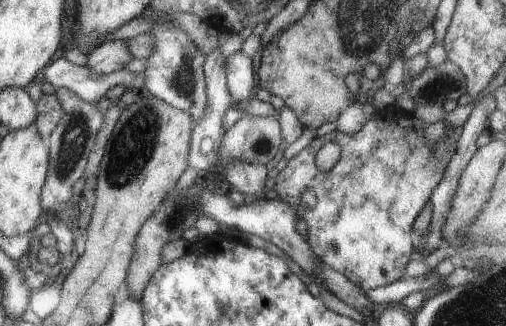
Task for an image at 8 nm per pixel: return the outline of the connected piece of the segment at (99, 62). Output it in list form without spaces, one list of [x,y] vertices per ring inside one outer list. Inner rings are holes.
[[[123,39],[105,40],[86,57],[85,66],[99,74],[119,70],[132,59],[127,43]]]

